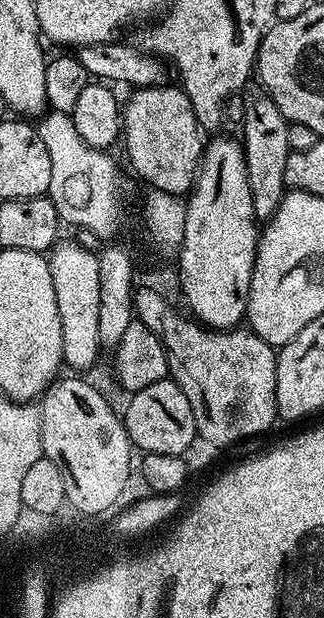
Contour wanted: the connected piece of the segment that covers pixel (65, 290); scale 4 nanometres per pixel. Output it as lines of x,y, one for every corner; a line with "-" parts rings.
68,240
57,243
47,257
54,278
54,298
58,301
58,318
62,318
62,354
64,364
72,368
88,368
102,352
98,338
98,305
102,294
98,282
98,255

